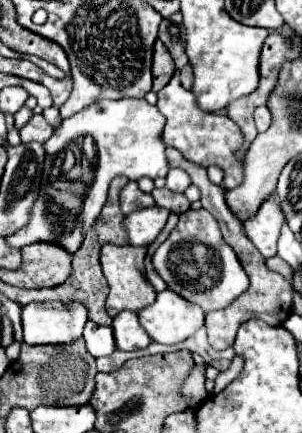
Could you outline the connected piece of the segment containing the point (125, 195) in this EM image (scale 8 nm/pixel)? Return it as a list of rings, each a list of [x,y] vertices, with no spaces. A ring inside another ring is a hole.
[[[129,181],[125,185],[125,189],[121,189],[119,193],[119,201],[121,201],[121,211],[127,215],[135,209],[143,209],[143,207],[153,207],[155,201],[149,193],[143,193],[135,181]]]

